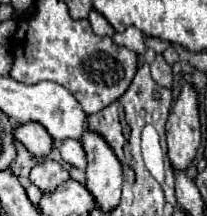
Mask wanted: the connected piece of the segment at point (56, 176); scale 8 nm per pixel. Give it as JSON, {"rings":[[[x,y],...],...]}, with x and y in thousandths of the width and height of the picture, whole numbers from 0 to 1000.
{"rings":[[[222,731],[213,750],[184,750],[184,759],[155,778],[155,796],[145,796],[145,843],[155,843],[164,861],[184,861],[203,898],[261,889],[261,880],[271,880],[300,843],[319,843],[329,824],[338,824],[338,815],[329,815],[329,787],[319,787],[300,759],[242,741],[242,731]]]}

